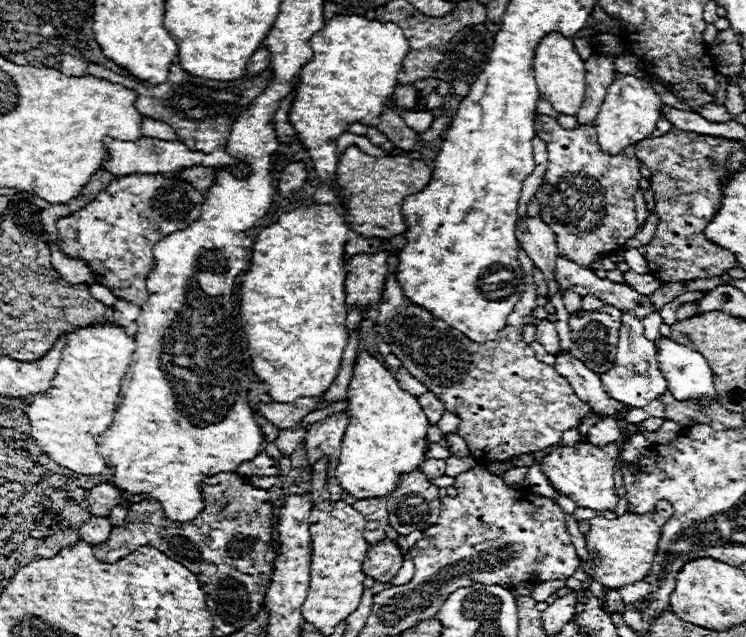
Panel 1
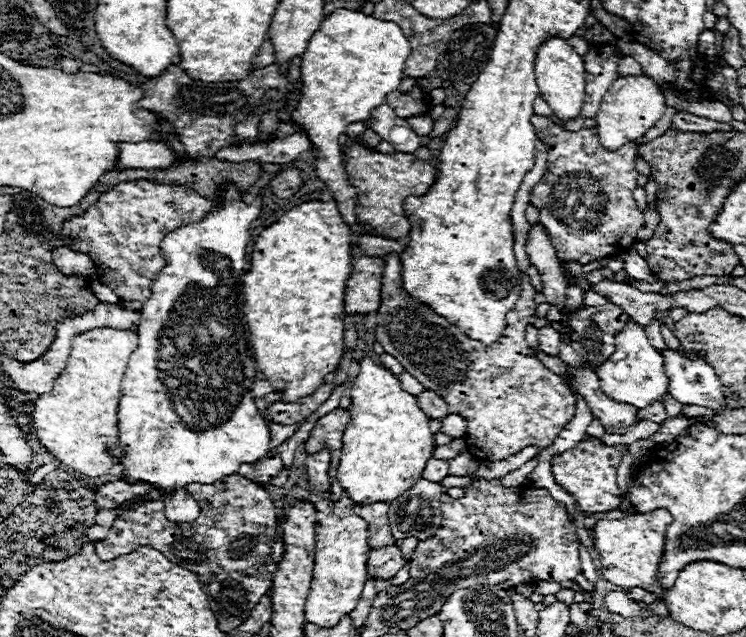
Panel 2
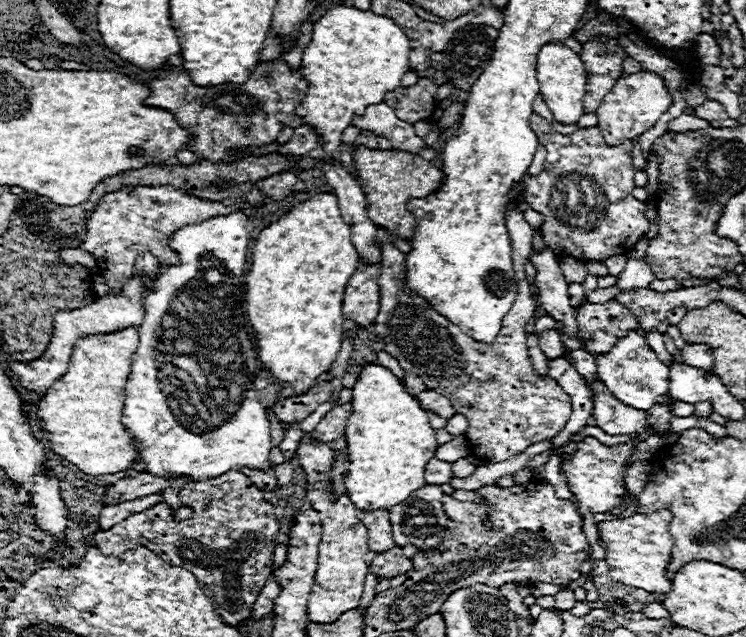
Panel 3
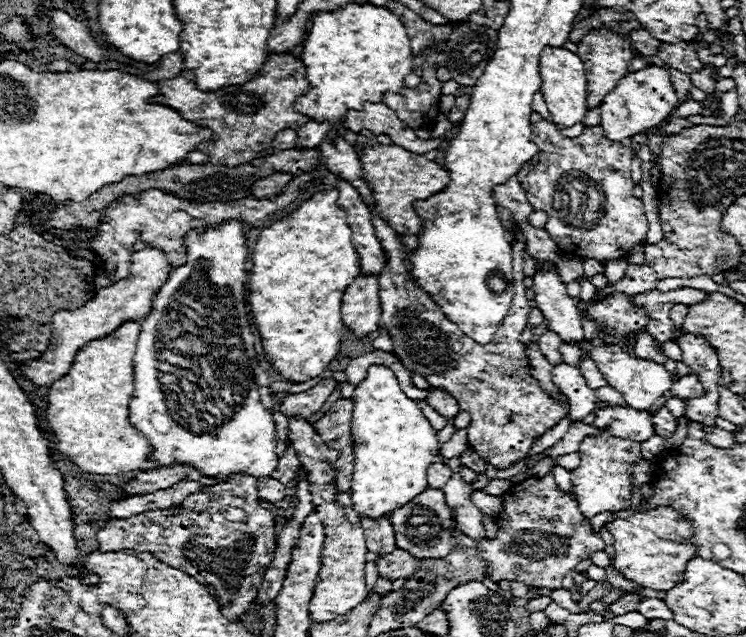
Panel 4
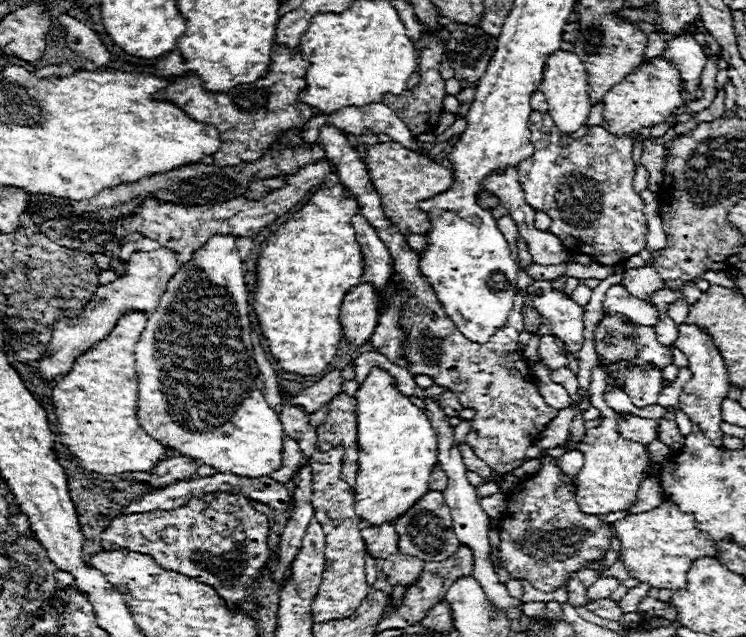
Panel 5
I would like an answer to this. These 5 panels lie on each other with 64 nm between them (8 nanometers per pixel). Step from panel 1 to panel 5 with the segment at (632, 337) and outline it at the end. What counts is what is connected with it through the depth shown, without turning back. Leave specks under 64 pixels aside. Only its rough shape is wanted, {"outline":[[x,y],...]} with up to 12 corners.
{"outline":[[626,360],[610,366],[636,408],[656,404],[662,370]]}

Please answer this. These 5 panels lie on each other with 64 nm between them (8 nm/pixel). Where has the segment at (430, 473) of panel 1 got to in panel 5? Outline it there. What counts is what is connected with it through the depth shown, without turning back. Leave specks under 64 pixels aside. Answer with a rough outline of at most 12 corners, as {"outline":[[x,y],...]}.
{"outline":[[440,464],[432,468],[430,490],[444,490],[448,476]]}

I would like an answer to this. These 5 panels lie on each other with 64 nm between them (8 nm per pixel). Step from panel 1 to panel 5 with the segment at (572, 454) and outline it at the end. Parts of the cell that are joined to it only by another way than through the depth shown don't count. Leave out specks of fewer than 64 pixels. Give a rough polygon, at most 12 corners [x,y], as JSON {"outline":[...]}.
{"outline":[[592,370],[592,406],[606,418],[588,430],[574,476],[586,514],[628,510],[650,464],[644,444],[616,430]]}

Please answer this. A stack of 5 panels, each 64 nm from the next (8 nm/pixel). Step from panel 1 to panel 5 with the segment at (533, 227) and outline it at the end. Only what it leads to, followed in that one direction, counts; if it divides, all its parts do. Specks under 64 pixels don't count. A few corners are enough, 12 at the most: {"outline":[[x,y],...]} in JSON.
{"outline":[[536,280],[526,292],[542,316],[540,336],[554,334],[578,354],[582,306]]}

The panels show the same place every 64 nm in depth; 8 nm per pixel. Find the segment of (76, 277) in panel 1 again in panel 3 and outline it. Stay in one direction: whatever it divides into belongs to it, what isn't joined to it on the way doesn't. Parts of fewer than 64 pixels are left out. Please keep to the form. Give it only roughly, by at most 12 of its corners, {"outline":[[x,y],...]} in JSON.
{"outline":[[62,248],[60,260],[96,272],[96,260],[80,248]]}

